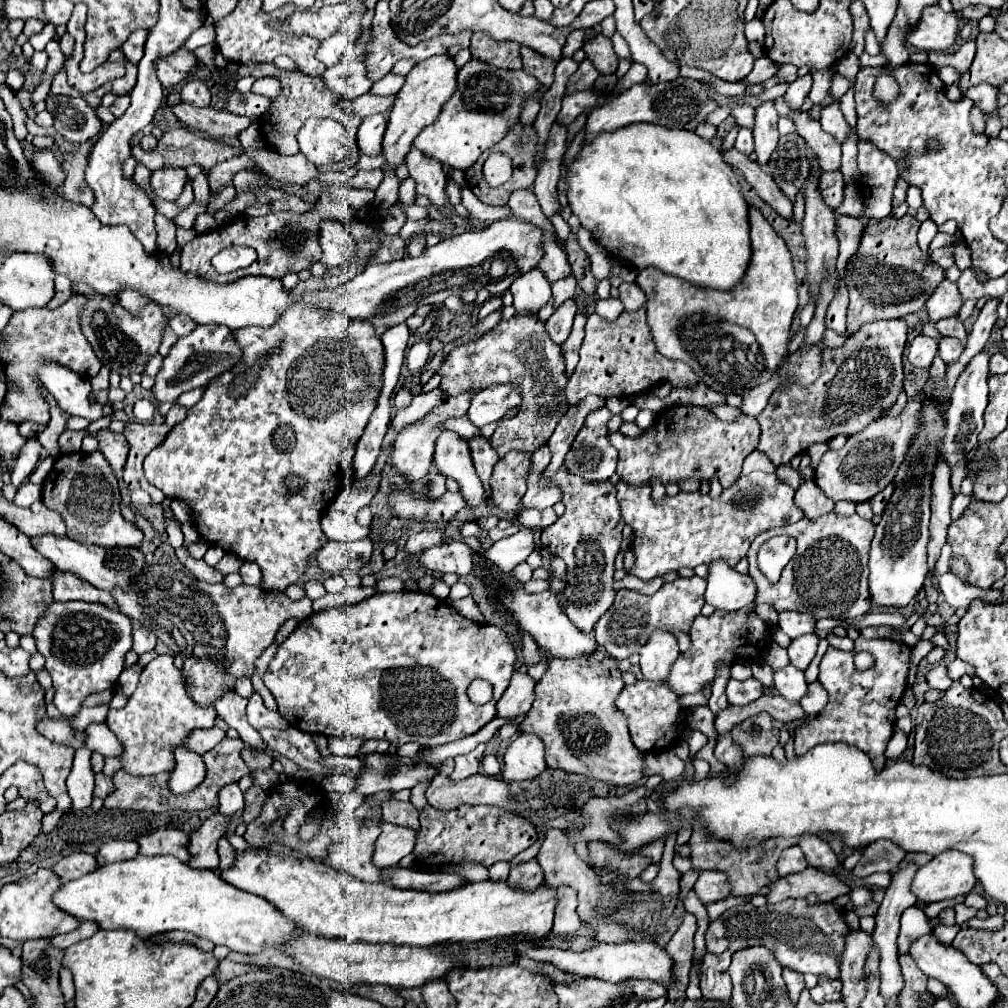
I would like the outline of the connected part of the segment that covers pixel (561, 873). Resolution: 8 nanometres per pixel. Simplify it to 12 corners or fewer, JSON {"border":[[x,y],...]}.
{"border":[[555,828],[537,860],[549,886],[573,886],[597,940],[649,940],[597,908],[599,876]]}

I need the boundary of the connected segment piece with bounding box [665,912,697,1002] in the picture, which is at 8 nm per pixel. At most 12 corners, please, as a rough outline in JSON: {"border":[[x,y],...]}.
{"border":[[685,914],[681,928],[667,944],[677,984],[667,1000],[685,1000],[697,922]]}

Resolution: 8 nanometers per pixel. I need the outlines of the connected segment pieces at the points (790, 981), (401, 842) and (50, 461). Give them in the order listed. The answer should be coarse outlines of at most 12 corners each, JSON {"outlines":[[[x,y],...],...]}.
{"outlines":[[[783,970],[789,1000],[797,1004],[803,974]],[[383,822],[373,864],[395,866],[413,852],[417,832]],[[54,459],[42,460],[29,481],[42,486],[47,474],[51,472]]]}

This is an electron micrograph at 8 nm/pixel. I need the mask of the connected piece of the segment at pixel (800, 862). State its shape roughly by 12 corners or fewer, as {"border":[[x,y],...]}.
{"border":[[799,846],[783,852],[777,870],[789,876],[807,868]]}

